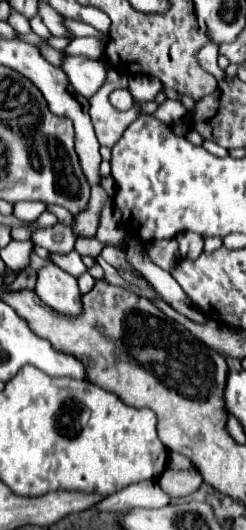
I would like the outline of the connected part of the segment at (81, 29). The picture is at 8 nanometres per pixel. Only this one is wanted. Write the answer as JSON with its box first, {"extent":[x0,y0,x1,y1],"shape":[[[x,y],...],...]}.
{"extent":[64,20,98,38],"shape":[[[64,20],[64,24],[66,24],[66,28],[68,28],[74,36],[94,36],[94,38],[96,38],[96,34],[98,34],[98,30],[96,30],[96,28],[86,26],[86,24],[82,24],[82,22]]]}

